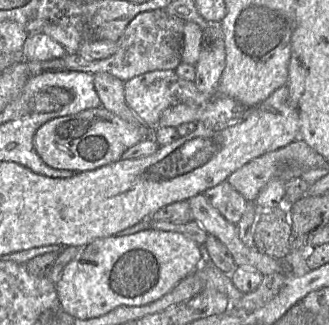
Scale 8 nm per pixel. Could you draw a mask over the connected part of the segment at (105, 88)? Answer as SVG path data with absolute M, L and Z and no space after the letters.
M108 73L94 75L94 88L102 107L137 127L144 133L144 136L150 137L151 131L149 128L125 101L124 83Z

